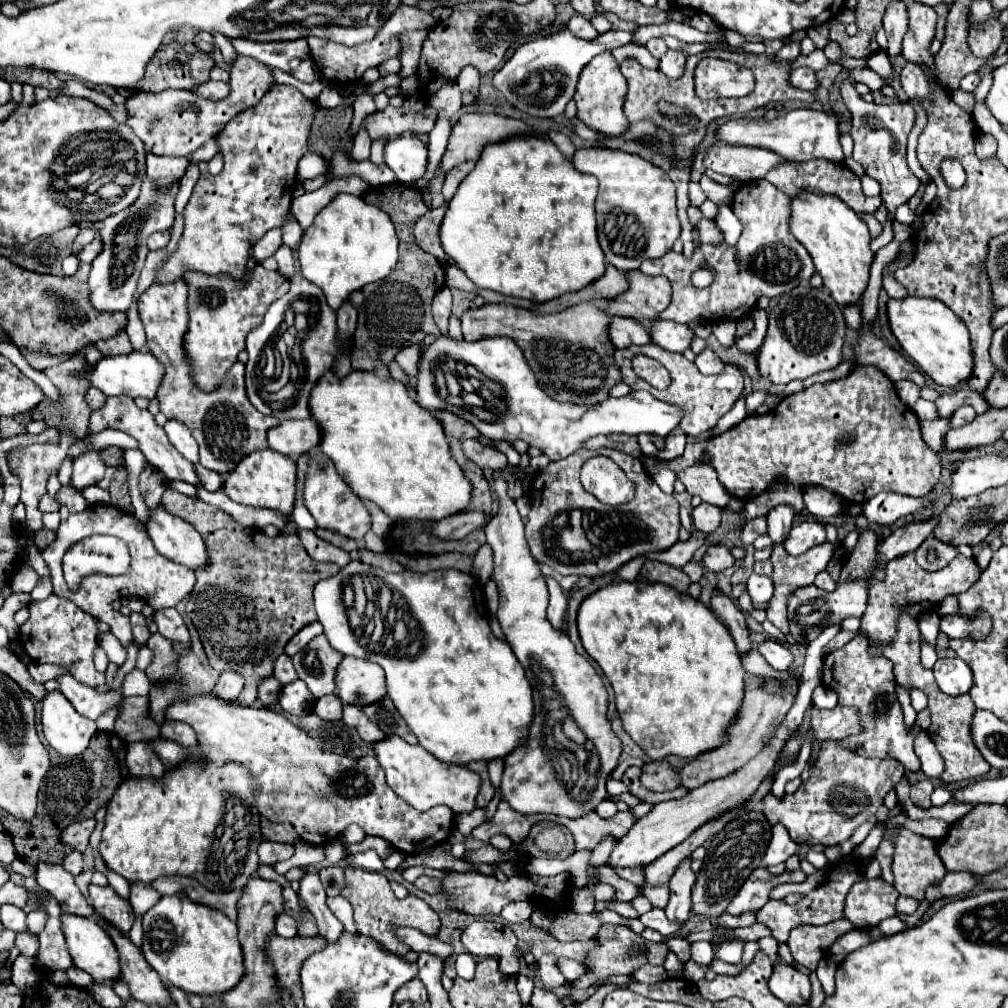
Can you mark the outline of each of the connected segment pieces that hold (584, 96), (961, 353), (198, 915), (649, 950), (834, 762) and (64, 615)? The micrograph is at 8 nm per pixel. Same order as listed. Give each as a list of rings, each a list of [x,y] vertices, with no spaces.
[[[610,51],[595,56],[580,74],[578,90],[576,90],[576,104],[578,104],[578,118],[592,130],[604,132],[608,136],[622,136],[628,132],[628,120],[622,112],[622,104],[626,98],[626,78],[620,72],[620,66]]]
[[[900,298],[888,300],[888,322],[890,330],[900,342],[902,350],[926,372],[936,384],[940,386],[956,386],[972,374],[972,350],[970,350],[970,336],[960,318],[954,316],[948,306],[930,298]]]
[[[184,892],[162,896],[144,916],[142,954],[146,962],[160,974],[190,994],[224,994],[234,988],[244,974],[242,946],[238,942],[238,926],[222,912],[194,904]]]
[[[602,924],[598,938],[594,940],[594,948],[586,954],[584,958],[584,966],[586,966],[586,974],[582,974],[578,980],[572,982],[572,988],[576,990],[586,990],[592,984],[596,984],[602,978],[608,978],[610,974],[634,974],[640,966],[650,964],[650,966],[662,966],[666,956],[668,956],[668,946],[664,942],[654,944],[644,940],[640,934],[634,934],[630,928],[626,926],[614,926],[614,924]]]
[[[822,742],[822,750],[808,782],[794,794],[776,798],[772,792],[762,800],[762,812],[770,824],[784,824],[798,844],[842,844],[884,804],[884,796],[896,788],[906,774],[896,760],[860,758],[836,742]]]
[[[50,594],[46,600],[32,602],[28,610],[30,618],[20,626],[18,634],[20,648],[24,648],[34,662],[64,666],[78,682],[86,686],[100,686],[100,674],[94,668],[94,650],[98,648],[96,618],[88,616],[84,610],[76,608],[76,604],[58,598],[56,594]]]

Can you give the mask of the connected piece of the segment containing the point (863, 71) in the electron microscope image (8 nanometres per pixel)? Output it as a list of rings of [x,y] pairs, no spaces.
[[[848,68],[848,78],[852,82],[864,82],[870,90],[878,90],[880,88],[880,80],[872,74],[870,68]]]

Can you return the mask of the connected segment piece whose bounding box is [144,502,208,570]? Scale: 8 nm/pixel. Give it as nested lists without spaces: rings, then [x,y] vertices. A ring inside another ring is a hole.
[[[162,502],[154,510],[148,510],[148,512],[150,512],[150,518],[144,524],[144,528],[154,548],[162,556],[176,560],[188,566],[190,570],[196,570],[206,564],[208,560],[206,546],[194,526],[170,514]]]

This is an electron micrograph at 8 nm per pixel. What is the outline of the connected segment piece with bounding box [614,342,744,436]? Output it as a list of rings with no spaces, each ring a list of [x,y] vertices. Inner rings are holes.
[[[646,344],[646,346],[628,346],[628,348],[622,348],[622,350],[616,350],[614,352],[614,360],[622,372],[622,382],[626,382],[632,390],[646,390],[646,392],[652,392],[652,396],[656,396],[658,400],[662,402],[668,402],[668,404],[674,404],[678,406],[684,416],[678,424],[678,428],[682,432],[686,432],[686,436],[700,436],[704,434],[706,430],[714,428],[716,422],[734,406],[734,402],[738,400],[738,396],[742,394],[744,390],[744,376],[740,372],[740,368],[736,364],[724,364],[724,370],[720,374],[714,374],[714,376],[704,376],[696,366],[694,362],[686,360],[682,354],[676,354],[676,352],[666,352],[662,350],[660,346],[656,344]],[[636,354],[644,354],[644,356],[650,356],[654,360],[660,360],[660,364],[664,364],[664,368],[670,372],[670,378],[672,378],[672,384],[660,392],[656,388],[652,388],[646,380],[642,380],[640,376],[636,376],[636,372],[632,370],[632,356]]]

